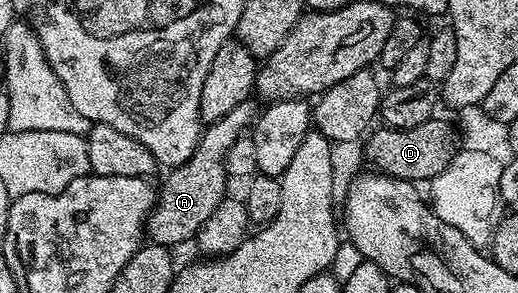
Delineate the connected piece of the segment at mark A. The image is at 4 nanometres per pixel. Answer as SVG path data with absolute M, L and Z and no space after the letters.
M248 99L237 103L229 115L210 122L200 132L199 142L195 148L195 154L185 163L174 166L171 173L160 184L157 189L155 205L147 217L145 233L154 244L176 247L183 245L186 241L194 242L199 235L199 229L217 211L217 207L228 196L227 168L225 158L229 155L229 147L237 138L244 136L245 131L252 128L257 116L254 100Z

